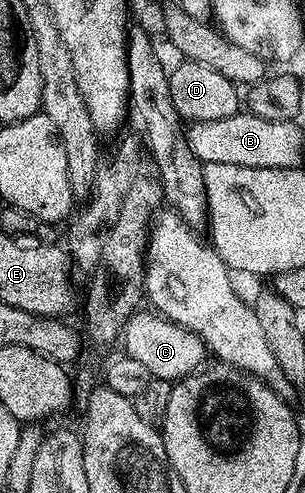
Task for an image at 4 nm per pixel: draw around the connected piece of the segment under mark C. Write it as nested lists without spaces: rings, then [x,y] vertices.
[[[155,311],[140,312],[133,312],[122,326],[123,352],[130,359],[138,359],[138,363],[143,363],[152,378],[175,383],[205,364],[206,350],[199,337],[194,336],[188,329],[167,321]]]

